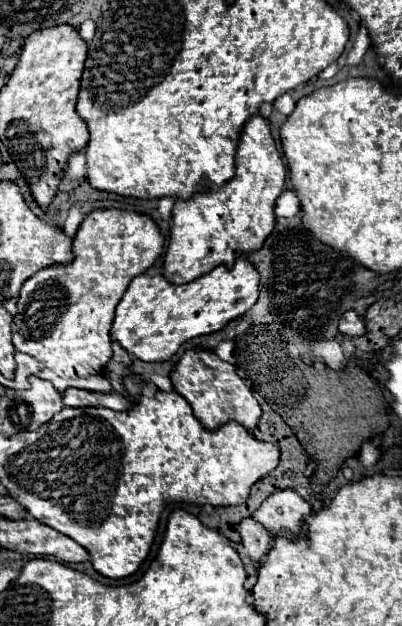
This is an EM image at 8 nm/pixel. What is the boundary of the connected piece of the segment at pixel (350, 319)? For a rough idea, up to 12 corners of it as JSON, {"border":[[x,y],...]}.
{"border":[[345,312],[339,330],[345,336],[363,336],[365,322],[355,312]]}

